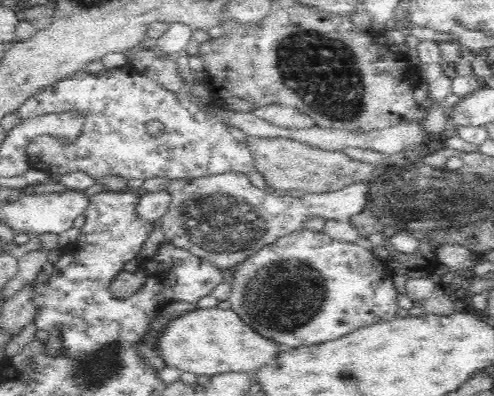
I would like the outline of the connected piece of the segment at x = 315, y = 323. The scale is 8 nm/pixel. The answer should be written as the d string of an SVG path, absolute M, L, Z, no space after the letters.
M303 227L288 235L284 235L284 237L263 247L253 256L241 262L231 282L231 296L227 300L231 303L231 308L241 316L250 327L253 327L262 335L266 335L270 339L275 339L278 343L284 344L288 349L319 346L323 343L335 342L337 339L346 337L360 328L375 326L376 324L396 318L396 311L398 311L399 308L396 297L399 291L395 288L395 283L393 282L394 275L395 273L392 272L392 268L388 266L388 263L382 260L368 244L362 242L338 241L330 237L330 235L323 230L312 231Z

